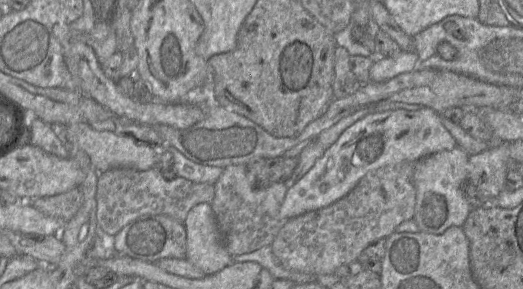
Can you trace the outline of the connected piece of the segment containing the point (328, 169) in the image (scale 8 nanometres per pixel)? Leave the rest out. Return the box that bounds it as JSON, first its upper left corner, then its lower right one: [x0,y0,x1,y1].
[279,109,457,220]

